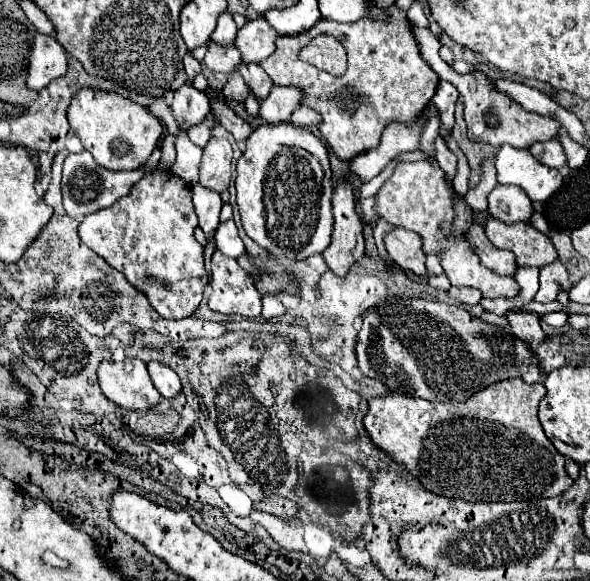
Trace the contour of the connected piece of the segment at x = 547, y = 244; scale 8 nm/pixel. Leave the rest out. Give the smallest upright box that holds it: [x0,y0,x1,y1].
[484,217,558,267]

